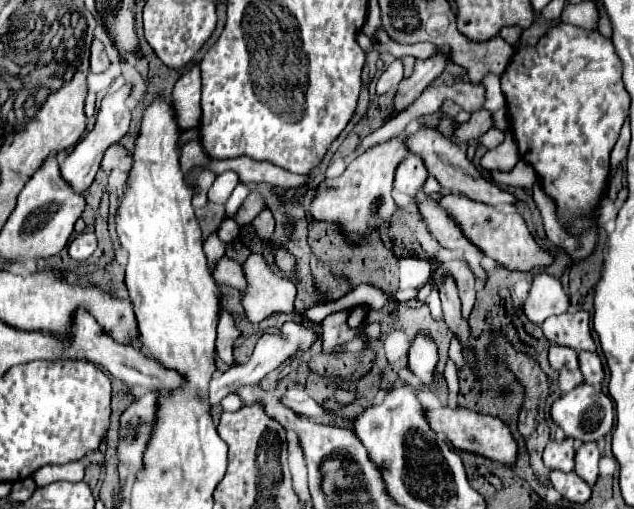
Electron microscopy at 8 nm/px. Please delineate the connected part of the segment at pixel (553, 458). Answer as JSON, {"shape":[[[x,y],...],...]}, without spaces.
{"shape":[[[566,438],[564,442],[550,440],[546,450],[544,450],[544,464],[548,470],[562,470],[562,472],[572,472],[574,470],[574,446],[572,438]]]}

